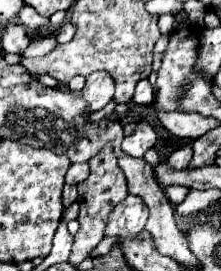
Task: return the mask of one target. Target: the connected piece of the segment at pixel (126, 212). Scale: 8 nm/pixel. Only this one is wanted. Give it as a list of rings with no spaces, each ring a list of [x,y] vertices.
[[[128,195],[120,205],[116,205],[108,217],[104,237],[136,237],[148,219],[148,207],[140,197]]]

